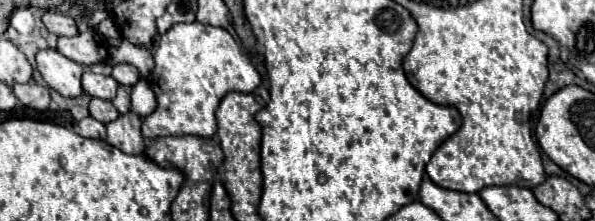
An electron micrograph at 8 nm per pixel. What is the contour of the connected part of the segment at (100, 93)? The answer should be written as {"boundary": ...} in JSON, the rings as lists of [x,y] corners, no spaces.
{"boundary":[[[85,69],[83,77],[81,77],[81,83],[83,83],[83,91],[87,95],[99,97],[99,99],[113,99],[115,91],[119,87],[119,83],[115,83],[113,77],[97,75],[97,73],[91,73],[89,69]]]}

